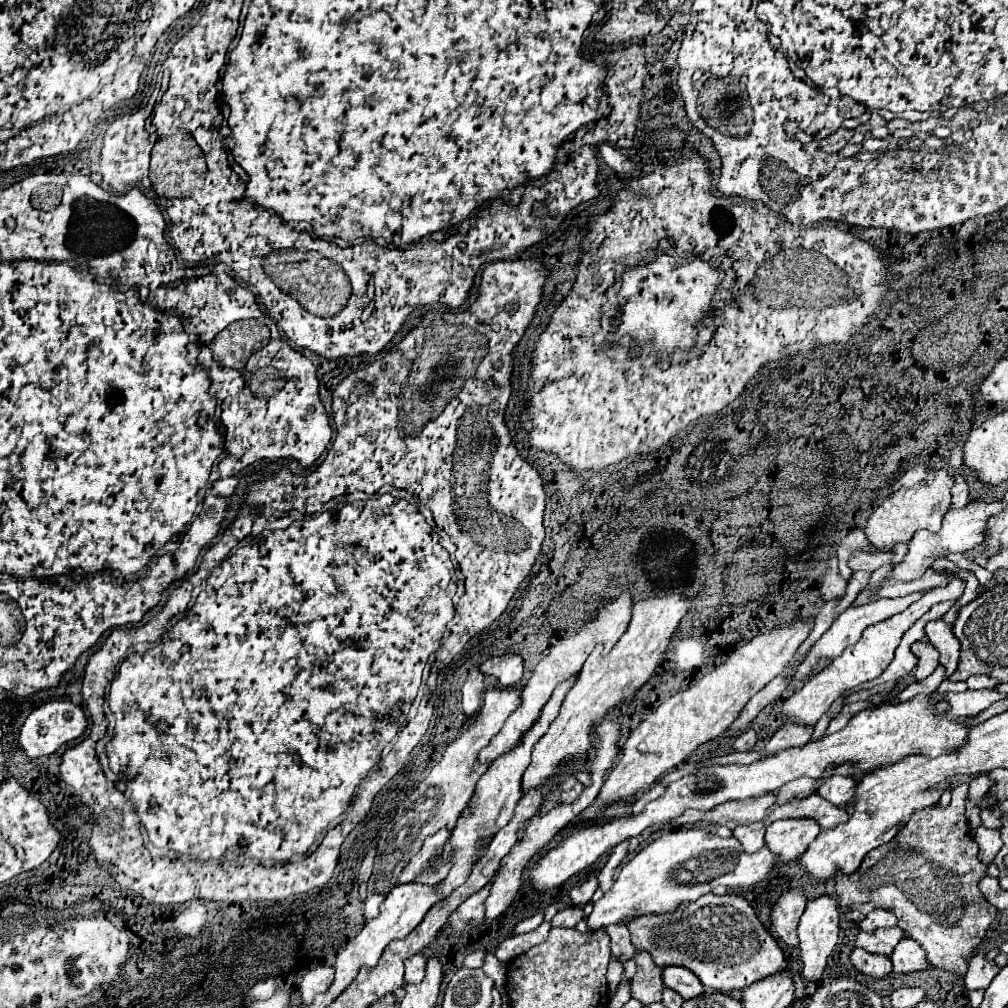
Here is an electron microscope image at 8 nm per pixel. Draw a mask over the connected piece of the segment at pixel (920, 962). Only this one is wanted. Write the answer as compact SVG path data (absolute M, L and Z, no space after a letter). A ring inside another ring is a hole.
M903 938L903 942L899 942L895 946L895 950L889 958L893 962L893 972L915 972L915 970L929 968L925 950L909 938Z

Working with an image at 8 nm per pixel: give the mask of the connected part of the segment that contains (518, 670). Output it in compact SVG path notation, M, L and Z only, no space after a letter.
M505 654L499 658L491 658L481 666L485 676L493 676L501 686L513 686L523 678L523 660L517 654Z

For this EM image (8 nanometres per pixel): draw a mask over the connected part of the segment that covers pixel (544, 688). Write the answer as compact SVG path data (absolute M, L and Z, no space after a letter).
M625 590L625 592L621 592L619 598L611 600L609 604L605 604L603 610L599 610L599 614L597 614L597 618L593 620L593 624L585 624L585 628L583 628L581 632L577 632L577 634L573 634L573 636L569 636L569 638L565 638L565 640L559 640L557 646L551 648L551 652L537 664L533 676L529 678L527 686L523 688L523 692L521 692L521 706L507 718L505 726L503 726L501 732L491 740L491 744L489 744L485 750L481 750L477 762L481 762L481 764L491 764L491 762L495 762L495 758L499 758L501 754L513 750L513 746L517 746L517 742L521 742L521 738L525 736L525 732L529 732L529 730L533 728L533 722L537 722L537 718L541 716L541 710L543 710L545 702L551 698L555 686L559 686L561 682L565 682L565 680L569 680L569 678L575 678L575 676L581 672L583 662L587 660L587 656L591 654L591 650L593 650L597 644L603 644L603 646L605 646L605 648L603 648L603 654L607 654L607 652L615 646L615 642L623 636L623 632L625 632L627 626L629 626L629 620L631 620L631 606L633 606L631 596L629 596L627 590Z

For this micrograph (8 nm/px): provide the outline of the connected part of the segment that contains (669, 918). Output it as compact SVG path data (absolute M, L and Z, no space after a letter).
M705 894L697 902L685 902L677 908L675 914L645 914L627 924L631 930L631 942L639 950L647 950L657 966L685 966L689 968L709 992L729 992L729 990L743 990L745 986L763 980L767 976L785 972L789 968L789 962L785 960L783 950L777 946L773 936L765 930L765 926L759 922L755 910L749 906L749 902L737 894Z

